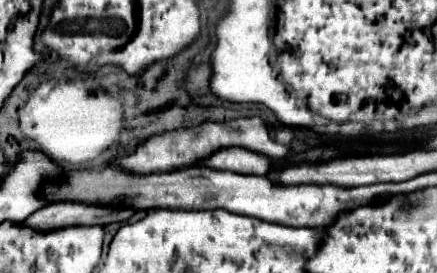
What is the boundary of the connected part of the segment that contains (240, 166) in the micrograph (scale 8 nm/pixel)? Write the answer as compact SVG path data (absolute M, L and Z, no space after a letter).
M216 151L208 163L198 163L206 167L220 167L220 169L230 169L236 173L246 173L246 175L264 175L264 167L268 163L282 163L282 161L272 161L264 159L264 155L252 155L252 151Z

